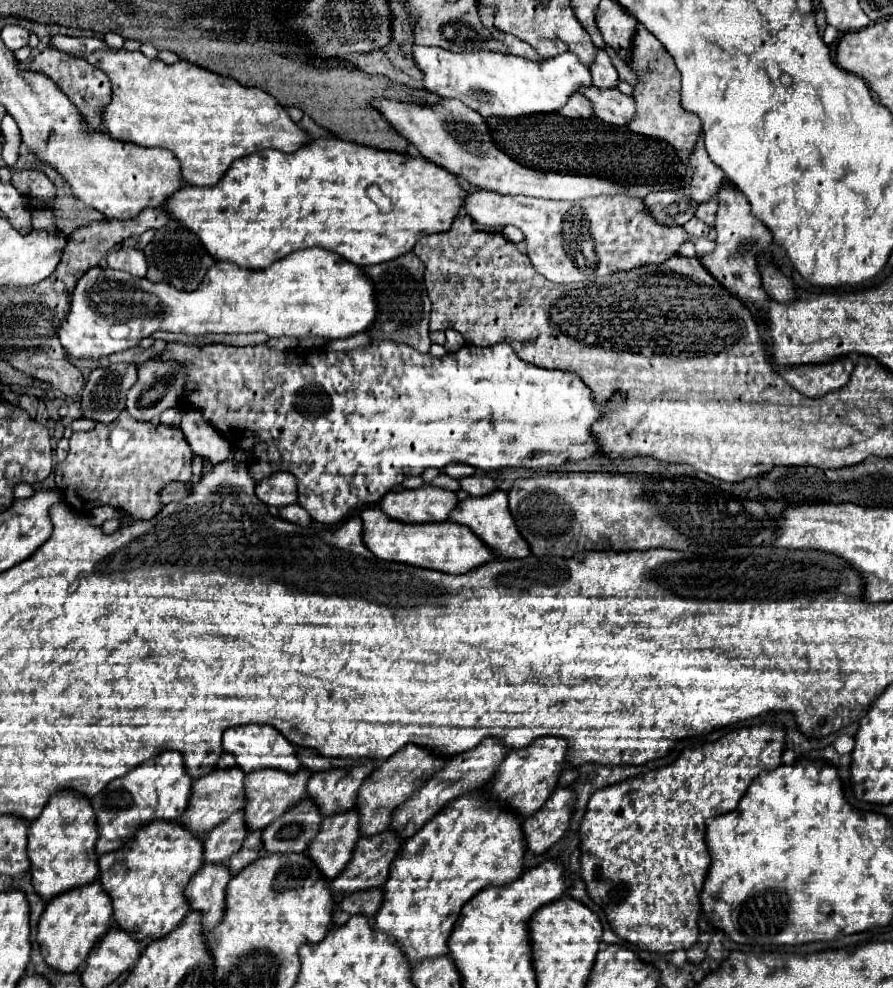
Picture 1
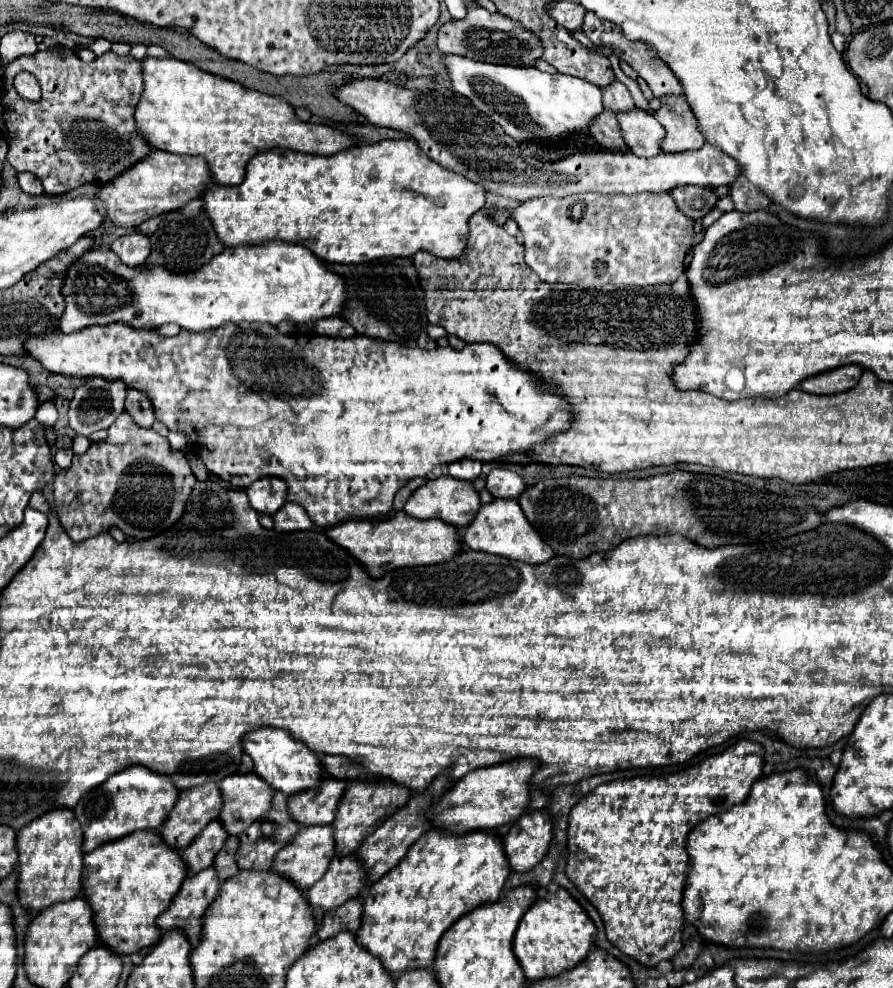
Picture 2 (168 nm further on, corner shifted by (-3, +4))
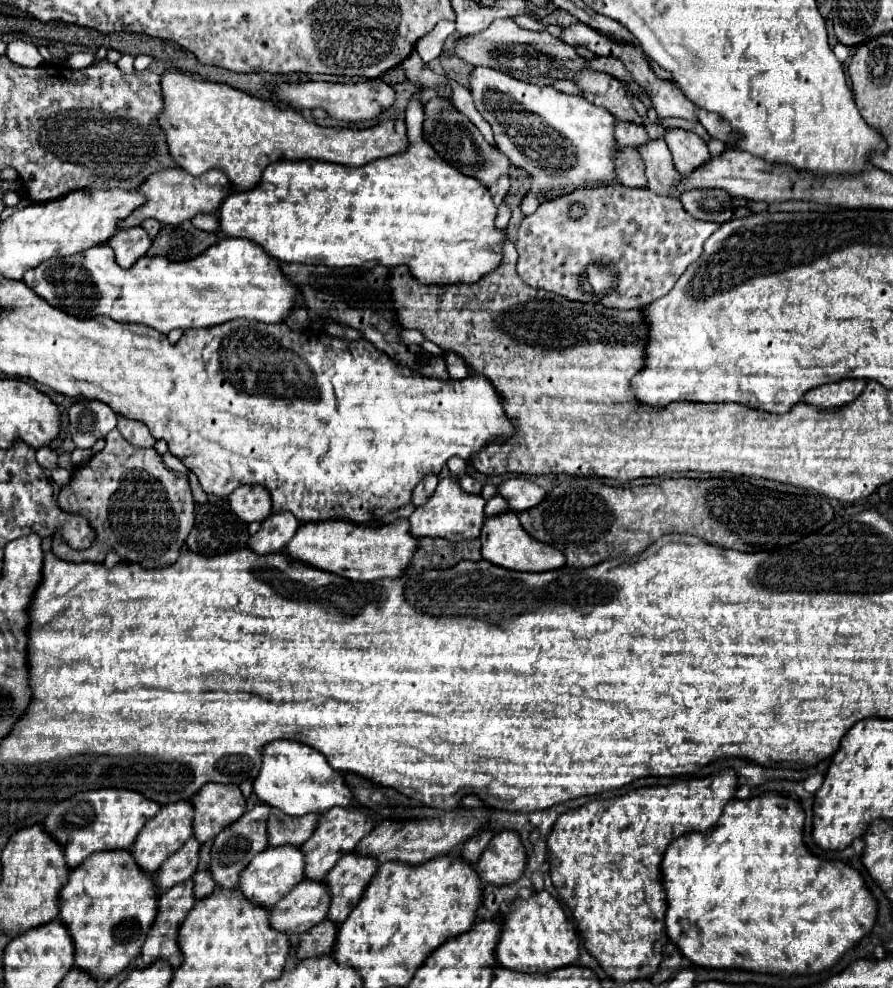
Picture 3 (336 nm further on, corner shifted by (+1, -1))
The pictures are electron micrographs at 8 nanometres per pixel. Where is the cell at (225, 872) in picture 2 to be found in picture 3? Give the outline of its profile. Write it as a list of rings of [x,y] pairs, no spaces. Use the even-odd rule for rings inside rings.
[[[200,869],[192,879],[194,879],[194,883],[196,883],[196,897],[198,897],[198,899],[208,897],[208,895],[218,887],[218,883],[214,881],[210,869]]]

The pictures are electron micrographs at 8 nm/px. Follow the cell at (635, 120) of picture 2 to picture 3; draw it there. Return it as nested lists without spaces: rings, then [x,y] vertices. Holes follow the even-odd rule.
[[[662,137],[660,139],[650,139],[648,143],[636,147],[636,151],[640,153],[640,157],[646,165],[648,187],[656,195],[678,197],[680,193],[674,193],[672,185],[678,181],[680,175],[672,167],[672,157],[670,157],[670,151],[666,147],[666,141]]]

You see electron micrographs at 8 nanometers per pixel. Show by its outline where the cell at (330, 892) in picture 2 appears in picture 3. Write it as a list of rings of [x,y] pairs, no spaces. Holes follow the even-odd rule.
[[[304,879],[280,903],[272,907],[272,927],[288,933],[304,933],[324,921],[330,909],[330,889],[324,881]]]

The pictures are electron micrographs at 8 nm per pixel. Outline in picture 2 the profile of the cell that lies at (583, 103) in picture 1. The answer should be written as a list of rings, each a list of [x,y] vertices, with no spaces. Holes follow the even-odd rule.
[[[604,110],[592,124],[592,134],[598,142],[600,148],[604,150],[612,150],[612,152],[630,152],[630,148],[626,146],[622,134],[620,134],[620,126],[616,120],[616,114],[612,114],[610,110]]]

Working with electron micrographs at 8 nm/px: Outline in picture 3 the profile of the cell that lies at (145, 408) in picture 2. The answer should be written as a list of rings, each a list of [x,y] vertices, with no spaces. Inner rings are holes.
[[[118,415],[118,431],[126,441],[130,441],[134,447],[154,447],[156,439],[150,435],[148,427],[136,419],[128,419],[124,415]]]

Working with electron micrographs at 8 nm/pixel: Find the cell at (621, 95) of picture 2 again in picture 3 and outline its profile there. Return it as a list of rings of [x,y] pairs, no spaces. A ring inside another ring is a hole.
[[[616,119],[614,125],[616,125],[616,127],[614,127],[616,143],[622,145],[622,147],[638,147],[640,143],[646,143],[646,141],[648,141],[646,129],[644,129],[640,123]]]

